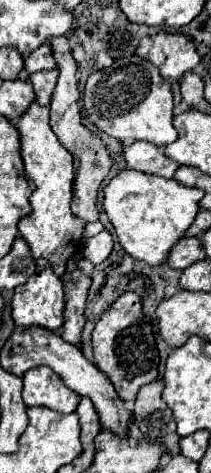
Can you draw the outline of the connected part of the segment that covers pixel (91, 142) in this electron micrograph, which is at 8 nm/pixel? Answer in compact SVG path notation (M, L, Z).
M65 36L53 38L51 40L53 46L53 56L57 60L57 68L59 68L59 80L53 92L53 100L51 100L51 128L57 134L57 138L63 142L63 146L67 150L71 150L73 156L79 158L79 168L77 168L77 176L74 182L74 194L71 202L73 214L83 218L85 222L95 222L99 218L99 210L97 210L97 192L101 182L105 180L105 176L109 174L113 160L109 156L107 146L103 144L103 140L99 138L99 134L91 132L87 126L83 126L81 122L81 106L79 106L79 82L77 82L77 64L71 56L71 48L69 48L69 40Z

